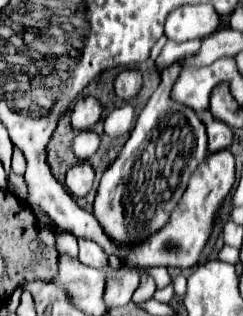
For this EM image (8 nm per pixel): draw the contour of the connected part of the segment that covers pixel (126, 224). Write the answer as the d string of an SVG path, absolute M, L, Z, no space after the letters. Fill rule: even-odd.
M180 61L162 69L160 87L138 115L122 153L100 179L94 217L118 243L136 243L164 227L164 221L168 221L168 215L186 191L190 175L206 157L208 143L204 123L194 111L172 99L172 87L182 69L184 63ZM166 195L170 195L170 199L166 199Z

